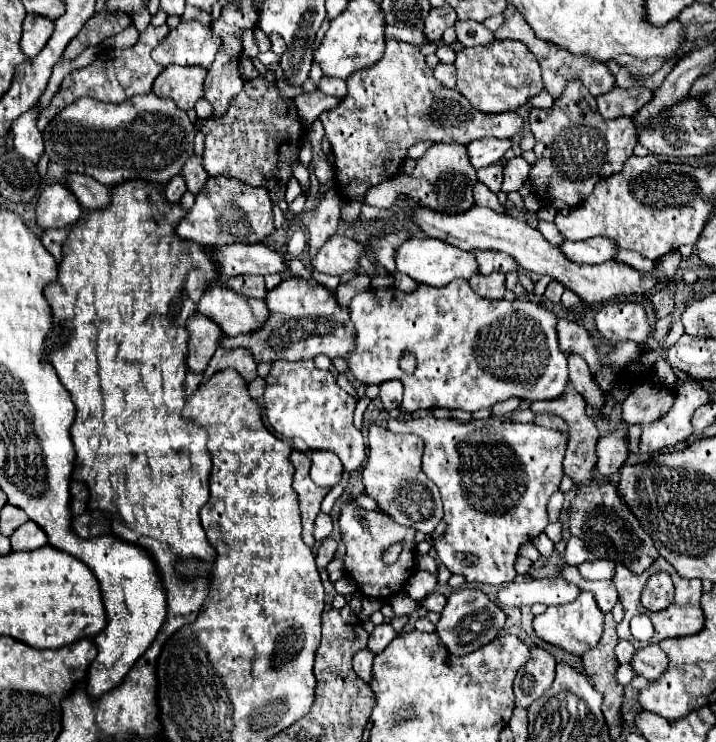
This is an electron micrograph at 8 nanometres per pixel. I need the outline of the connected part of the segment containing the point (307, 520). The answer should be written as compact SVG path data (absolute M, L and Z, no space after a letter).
M294 451L292 453L292 465L296 467L296 475L294 475L294 489L298 493L300 499L300 509L302 509L302 539L308 547L314 547L316 539L312 535L314 531L314 519L320 513L320 503L322 499L328 495L330 489L326 487L318 487L314 485L314 481L310 479L310 457Z

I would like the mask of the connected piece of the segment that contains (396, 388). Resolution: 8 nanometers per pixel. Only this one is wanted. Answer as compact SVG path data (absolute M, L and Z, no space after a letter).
M386 381L380 385L380 399L386 411L396 409L402 403L402 383L400 381Z

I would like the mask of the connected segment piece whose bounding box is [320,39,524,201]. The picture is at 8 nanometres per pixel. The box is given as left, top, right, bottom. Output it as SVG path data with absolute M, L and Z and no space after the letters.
M390 39L386 45L384 57L376 65L352 73L346 79L346 87L348 91L344 99L340 101L340 105L332 111L322 113L320 119L324 123L326 137L334 153L338 193L352 201L360 201L362 195L370 187L394 177L406 159L408 147L412 147L418 141L434 141L434 143L442 141L442 143L464 143L466 145L470 141L484 139L484 137L508 139L520 133L524 127L524 119L518 113L488 115L488 113L474 109L470 101L466 101L466 97L462 97L458 91L442 89L442 85L438 85L438 81L434 79L432 69L426 65L420 49L400 39Z

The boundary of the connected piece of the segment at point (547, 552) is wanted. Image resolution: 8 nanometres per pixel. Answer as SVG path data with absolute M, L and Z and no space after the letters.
M540 535L536 541L534 541L534 547L540 551L540 555L542 557L550 557L552 555L552 551L554 551L554 543L546 537L546 535Z

